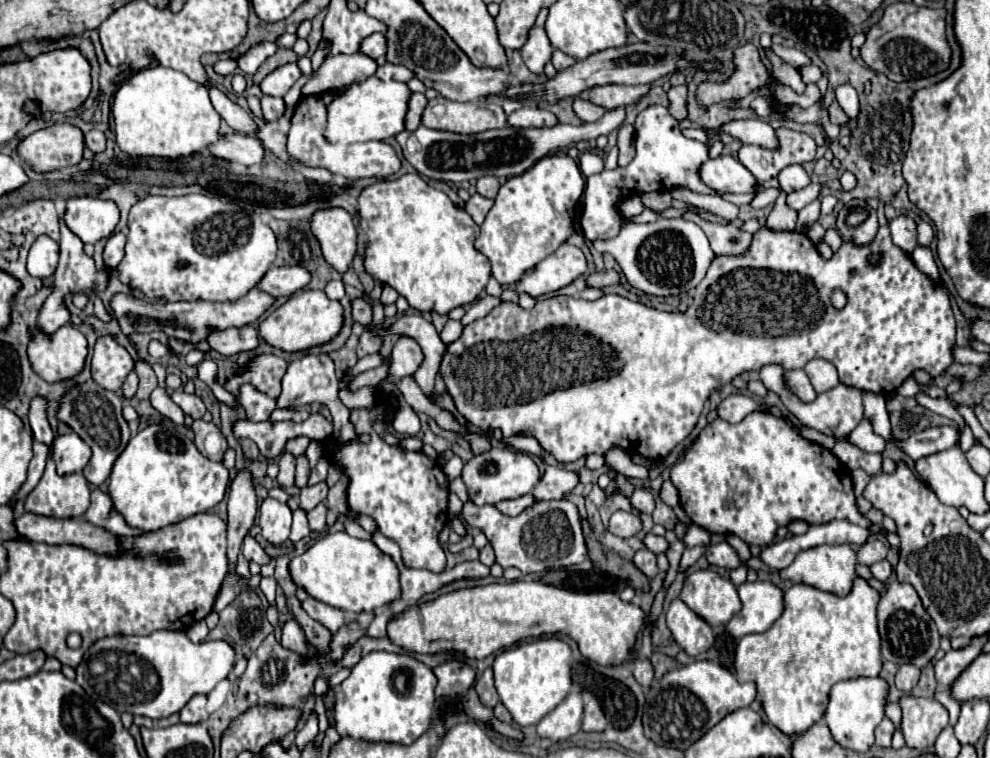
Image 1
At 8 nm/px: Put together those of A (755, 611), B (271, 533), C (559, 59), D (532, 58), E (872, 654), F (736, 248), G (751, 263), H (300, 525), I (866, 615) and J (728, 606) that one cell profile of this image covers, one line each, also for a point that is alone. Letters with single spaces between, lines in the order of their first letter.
A
B
C
D
E I
F
G
H
J

